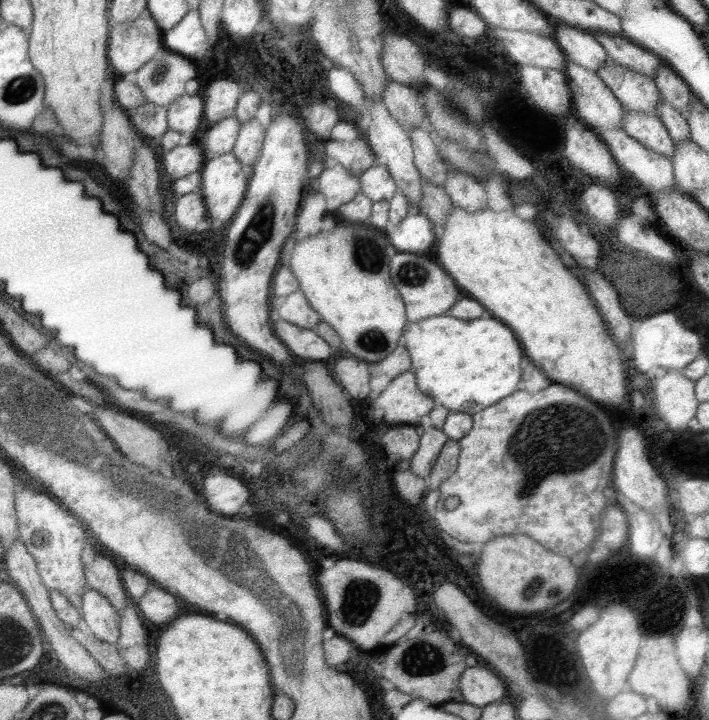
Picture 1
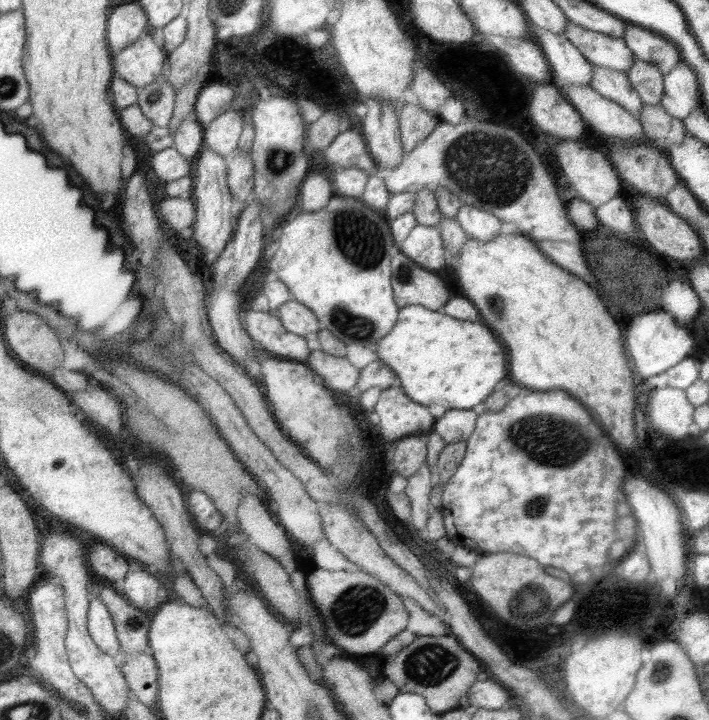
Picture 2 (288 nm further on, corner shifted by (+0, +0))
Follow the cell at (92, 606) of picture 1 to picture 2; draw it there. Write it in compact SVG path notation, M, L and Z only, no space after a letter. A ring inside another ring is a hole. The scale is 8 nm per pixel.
M91 598L91 602L89 602L87 628L89 628L93 642L99 646L99 650L109 654L111 658L119 656L121 644L119 644L115 626L113 626L113 618L111 618L111 614L101 598L95 598L95 600Z

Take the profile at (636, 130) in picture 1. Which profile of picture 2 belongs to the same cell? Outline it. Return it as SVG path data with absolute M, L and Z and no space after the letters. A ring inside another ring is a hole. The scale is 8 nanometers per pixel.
M593 66L591 88L593 88L597 94L601 94L603 98L615 102L619 108L625 108L625 110L627 110L631 116L635 116L637 120L641 118L643 100L639 98L637 90L631 86L627 74Z

